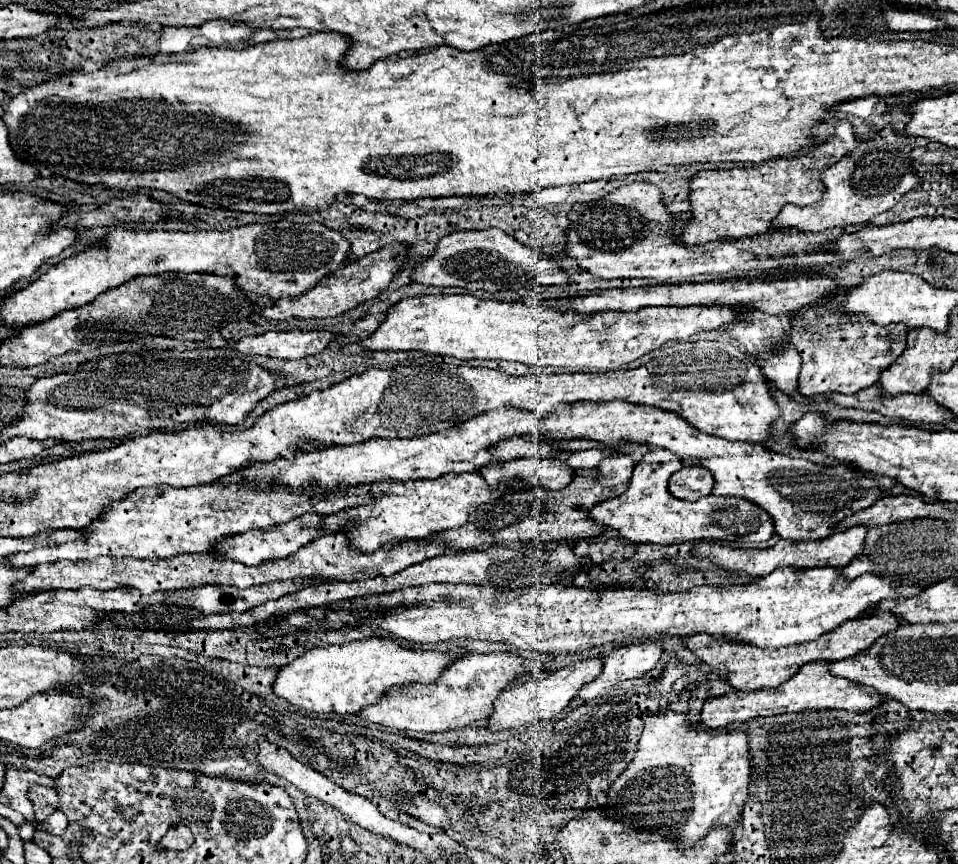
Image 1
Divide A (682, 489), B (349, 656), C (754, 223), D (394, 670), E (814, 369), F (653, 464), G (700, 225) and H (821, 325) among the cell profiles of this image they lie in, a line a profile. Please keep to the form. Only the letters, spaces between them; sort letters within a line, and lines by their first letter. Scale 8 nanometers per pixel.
A
B D
C G
E H
F

